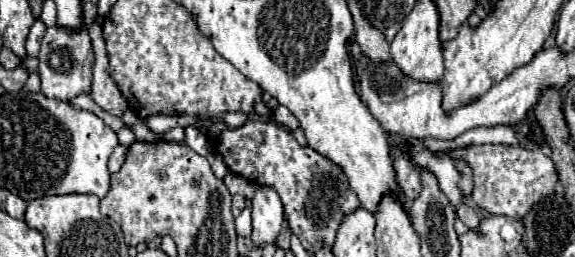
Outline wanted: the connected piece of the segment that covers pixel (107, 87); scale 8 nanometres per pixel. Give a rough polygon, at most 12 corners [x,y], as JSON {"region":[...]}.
{"region":[[96,18],[89,28],[95,54],[91,100],[121,118],[127,102],[107,74],[107,51]]}

